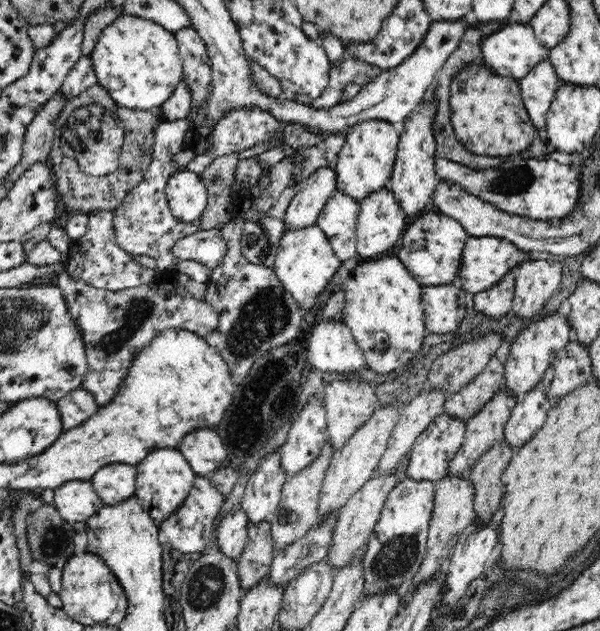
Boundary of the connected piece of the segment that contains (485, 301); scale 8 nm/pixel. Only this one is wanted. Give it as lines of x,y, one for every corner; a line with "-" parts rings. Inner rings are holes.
509,272
507,277
493,289
470,296
470,307
481,313
483,318
499,319
507,315
514,299
515,277

